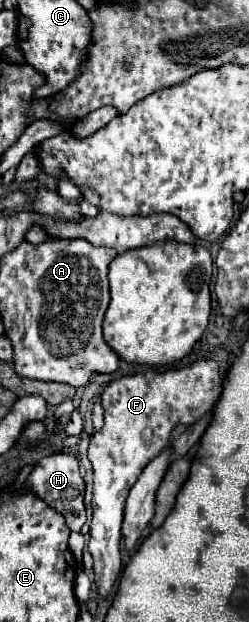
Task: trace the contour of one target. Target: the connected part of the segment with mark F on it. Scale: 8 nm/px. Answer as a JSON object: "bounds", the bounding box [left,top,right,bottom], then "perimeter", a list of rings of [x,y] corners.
{"bounds":[87,359,223,597],"perimeter":[[[201,359],[181,369],[147,369],[135,375],[123,375],[119,379],[113,379],[105,387],[101,395],[101,405],[105,409],[105,425],[101,431],[97,431],[91,437],[87,449],[87,457],[93,465],[93,501],[91,501],[93,519],[91,519],[91,537],[87,547],[95,561],[95,585],[103,597],[107,597],[121,571],[121,555],[119,555],[121,521],[123,521],[123,507],[129,489],[135,485],[143,467],[169,445],[173,427],[177,423],[191,425],[197,419],[201,419],[219,399],[221,387],[223,387],[223,379],[219,375],[219,365],[213,359]]]}

